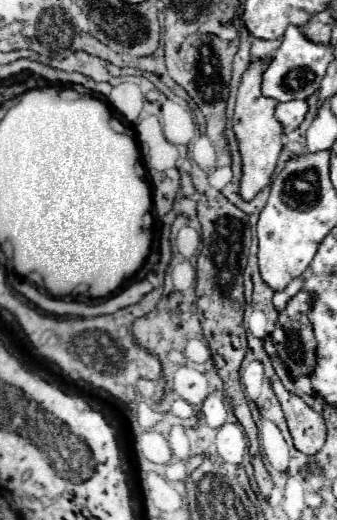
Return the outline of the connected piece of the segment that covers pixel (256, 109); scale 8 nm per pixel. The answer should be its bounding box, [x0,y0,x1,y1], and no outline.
[232,60,282,200]

